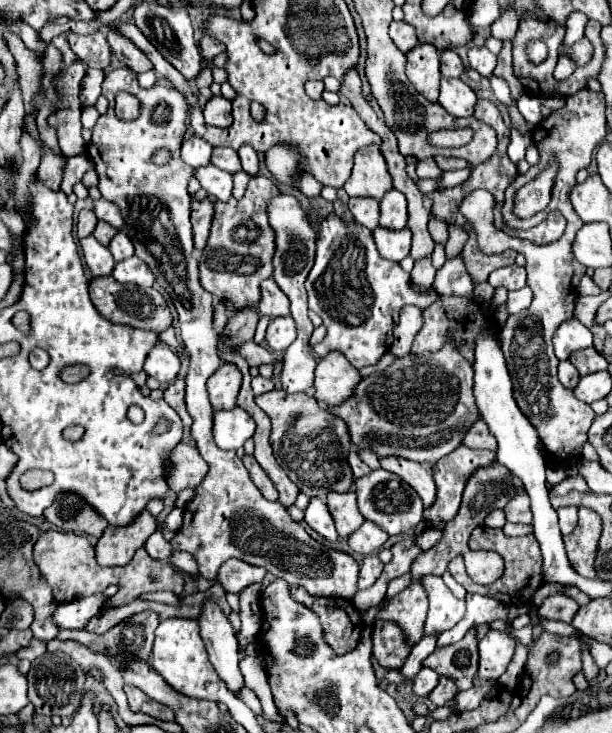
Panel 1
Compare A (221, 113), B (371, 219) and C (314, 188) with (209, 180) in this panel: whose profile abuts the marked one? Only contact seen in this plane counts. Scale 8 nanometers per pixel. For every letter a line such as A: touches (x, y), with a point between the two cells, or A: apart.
A: apart
B: apart
C: apart

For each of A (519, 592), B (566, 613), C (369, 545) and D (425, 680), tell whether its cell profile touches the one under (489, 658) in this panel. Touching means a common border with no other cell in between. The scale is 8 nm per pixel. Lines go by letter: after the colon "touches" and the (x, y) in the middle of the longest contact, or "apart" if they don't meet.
A: apart
B: apart
C: apart
D: apart

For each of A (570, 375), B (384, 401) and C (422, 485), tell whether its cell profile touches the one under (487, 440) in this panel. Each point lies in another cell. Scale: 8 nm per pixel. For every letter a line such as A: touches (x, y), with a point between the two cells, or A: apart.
A: apart
B: touches (469, 429)
C: apart

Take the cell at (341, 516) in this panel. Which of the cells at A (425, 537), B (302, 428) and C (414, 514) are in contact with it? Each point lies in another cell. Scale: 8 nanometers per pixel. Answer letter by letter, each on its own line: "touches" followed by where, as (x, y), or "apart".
A: apart
B: touches (336, 491)
C: touches (358, 507)

